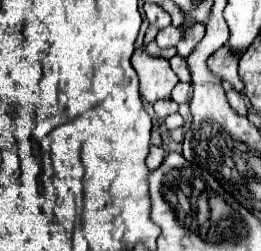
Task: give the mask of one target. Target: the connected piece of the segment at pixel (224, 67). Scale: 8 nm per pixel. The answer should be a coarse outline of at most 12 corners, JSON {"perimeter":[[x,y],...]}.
{"perimeter":[[224,45],[212,59],[214,75],[230,81],[242,91],[244,83],[238,77],[238,61],[232,49]]}

